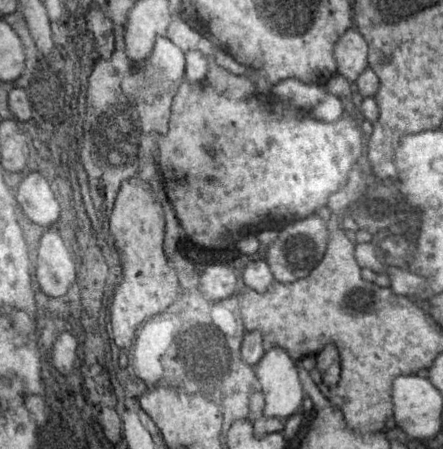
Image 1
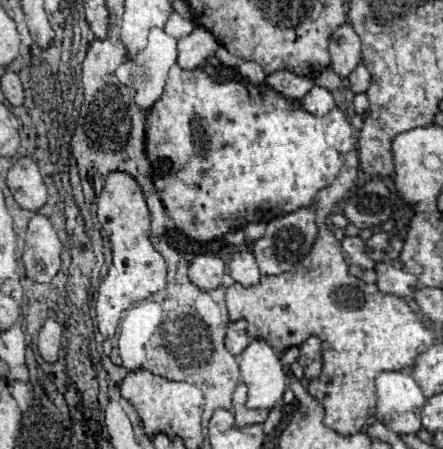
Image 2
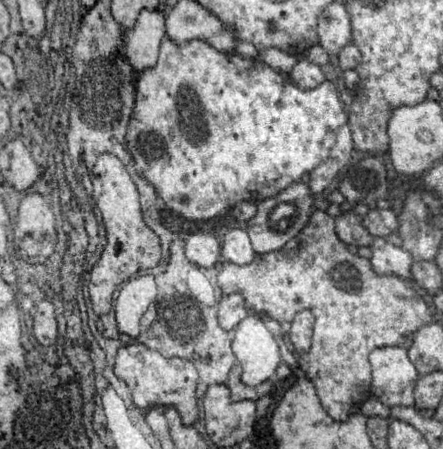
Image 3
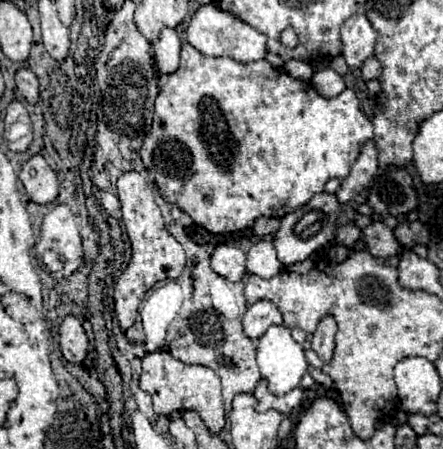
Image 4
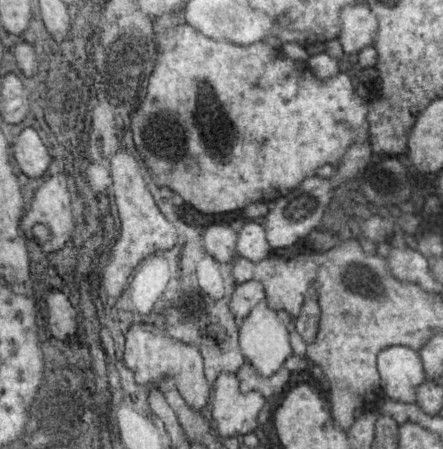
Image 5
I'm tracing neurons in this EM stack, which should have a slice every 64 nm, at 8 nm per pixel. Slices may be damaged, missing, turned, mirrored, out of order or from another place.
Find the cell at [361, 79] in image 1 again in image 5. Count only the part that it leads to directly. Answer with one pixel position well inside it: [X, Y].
[368, 57]

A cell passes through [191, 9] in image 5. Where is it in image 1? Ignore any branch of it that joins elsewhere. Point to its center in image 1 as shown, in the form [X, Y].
[196, 69]

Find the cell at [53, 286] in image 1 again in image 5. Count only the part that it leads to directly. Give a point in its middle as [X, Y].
[53, 207]

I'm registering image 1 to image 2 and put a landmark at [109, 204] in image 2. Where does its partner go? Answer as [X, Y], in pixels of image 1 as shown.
[122, 216]

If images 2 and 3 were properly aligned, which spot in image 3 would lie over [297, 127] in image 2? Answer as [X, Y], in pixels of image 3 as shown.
[286, 105]

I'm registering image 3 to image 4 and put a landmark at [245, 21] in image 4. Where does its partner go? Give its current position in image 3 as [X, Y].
[225, 8]

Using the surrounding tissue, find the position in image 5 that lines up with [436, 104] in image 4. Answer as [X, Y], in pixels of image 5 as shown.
[430, 94]

